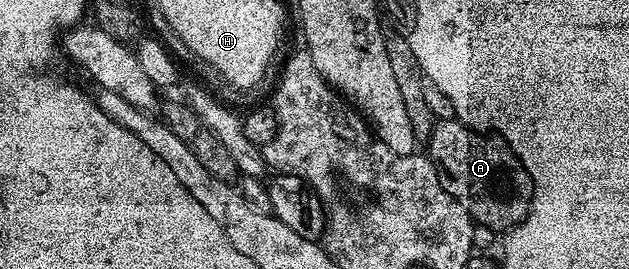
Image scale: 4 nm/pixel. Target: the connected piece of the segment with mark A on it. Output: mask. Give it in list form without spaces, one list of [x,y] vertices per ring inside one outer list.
[[[437,120],[426,142],[426,155],[432,160],[432,166],[438,171],[442,187],[458,202],[477,226],[507,231],[520,225],[532,206],[532,180],[522,167],[522,163],[513,155],[512,150],[500,140],[499,136],[477,133],[460,121]]]

